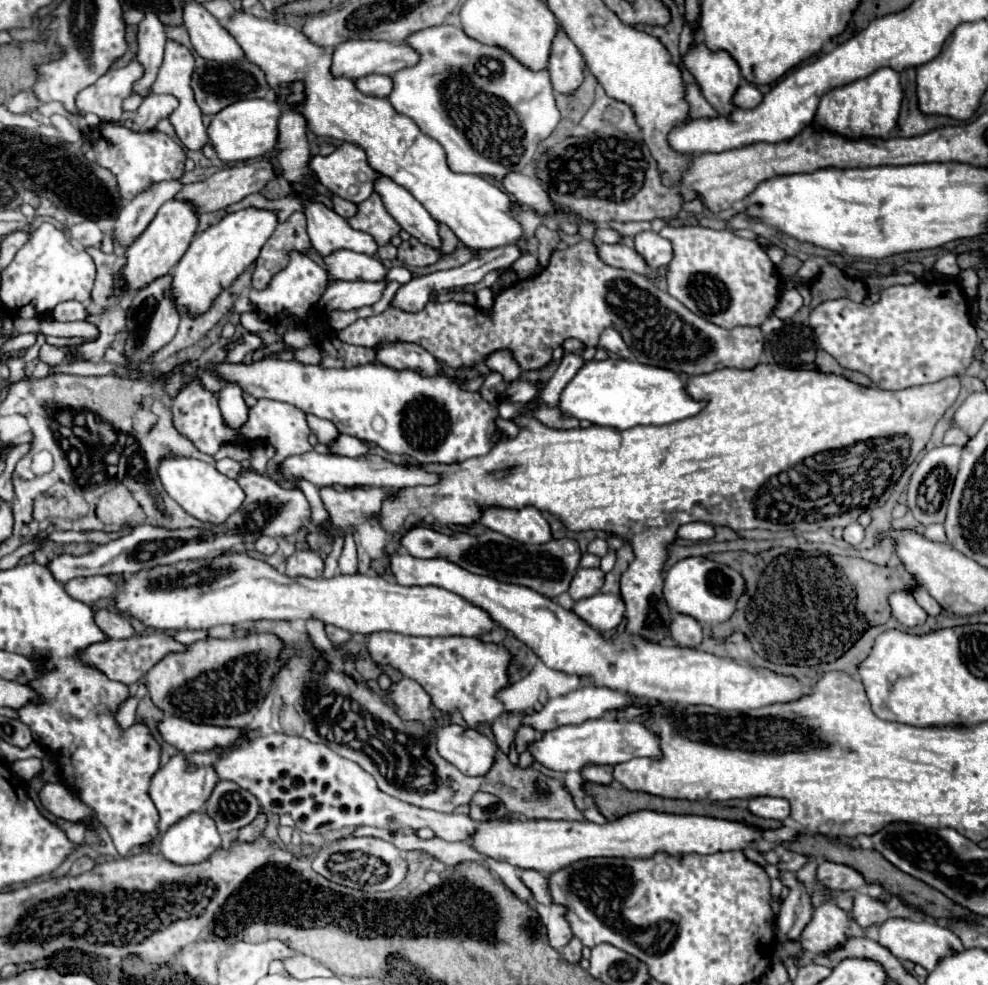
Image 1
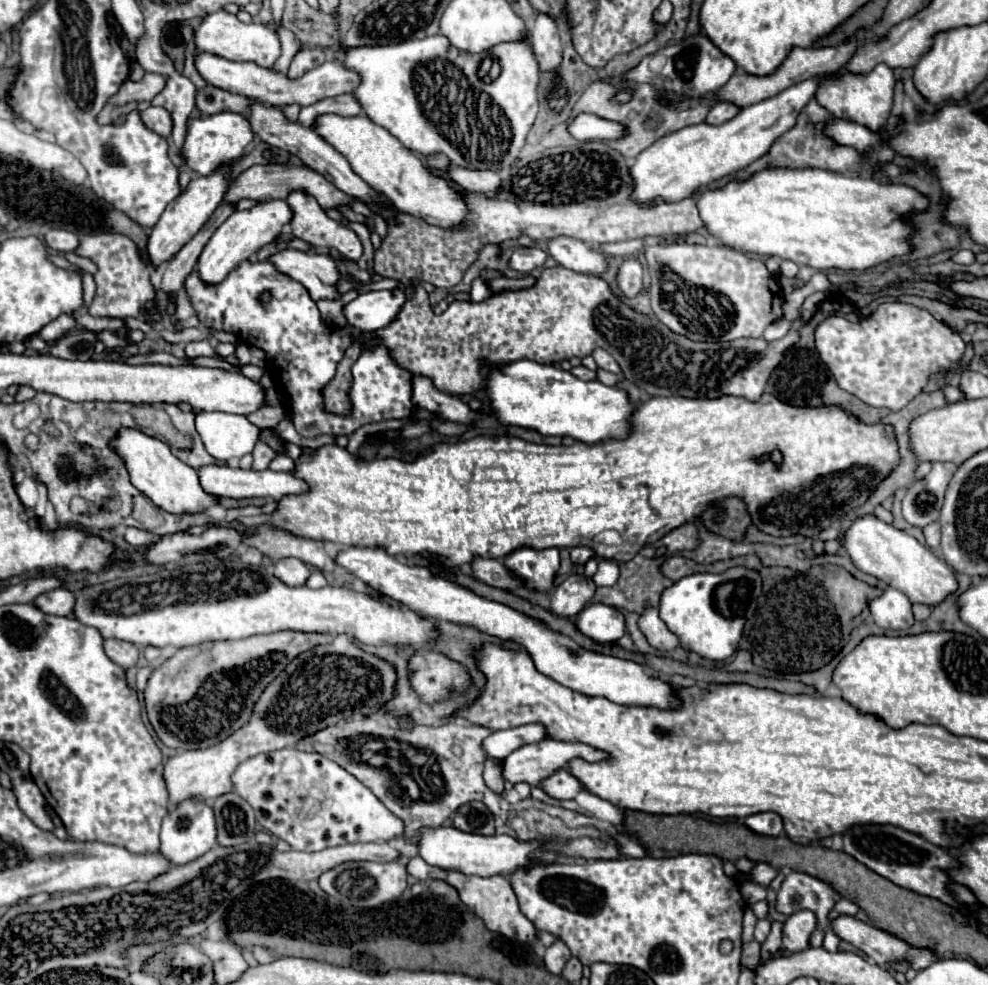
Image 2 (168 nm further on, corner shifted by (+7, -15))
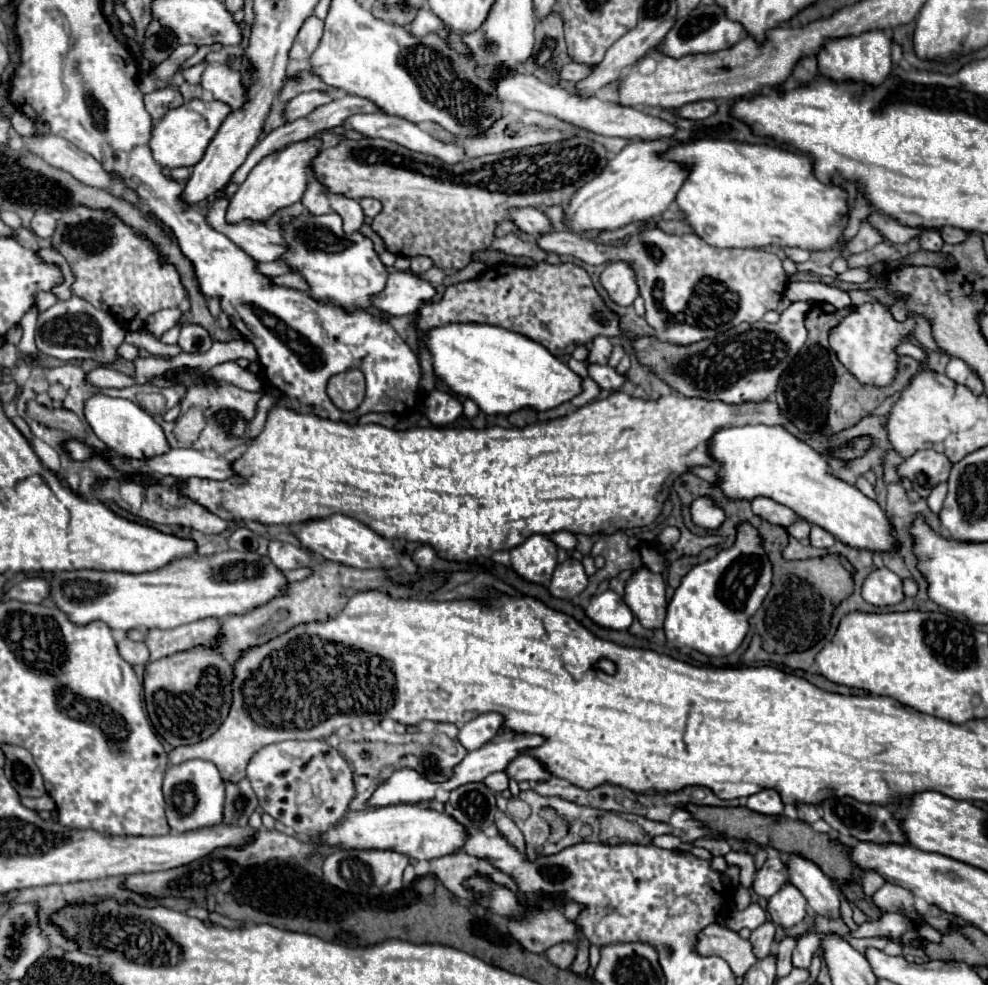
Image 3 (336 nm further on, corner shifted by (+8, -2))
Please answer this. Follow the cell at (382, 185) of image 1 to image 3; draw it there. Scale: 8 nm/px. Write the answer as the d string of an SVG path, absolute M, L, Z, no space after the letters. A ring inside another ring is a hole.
M209 64L203 72L201 86L213 92L215 100L229 104L233 110L241 110L247 102L247 84L243 82L241 72L233 70L229 64Z

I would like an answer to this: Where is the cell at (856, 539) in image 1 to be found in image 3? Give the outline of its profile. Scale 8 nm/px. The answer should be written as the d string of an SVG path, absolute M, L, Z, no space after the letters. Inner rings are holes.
M819 526L811 528L811 538L809 540L811 540L811 546L815 546L815 548L829 548L829 546L835 544L833 534L829 534L827 530L823 530Z

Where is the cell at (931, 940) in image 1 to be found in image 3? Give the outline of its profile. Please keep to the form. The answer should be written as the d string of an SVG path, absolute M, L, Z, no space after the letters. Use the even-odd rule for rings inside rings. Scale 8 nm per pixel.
M789 856L787 868L791 874L791 884L805 894L807 904L821 916L837 920L841 918L839 892L835 884L809 860L801 856Z

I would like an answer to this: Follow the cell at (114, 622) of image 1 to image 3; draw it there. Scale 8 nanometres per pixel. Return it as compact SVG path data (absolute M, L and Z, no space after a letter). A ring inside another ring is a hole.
M121 638L117 642L117 650L121 654L121 658L125 658L129 664L145 664L149 660L149 650L143 642L133 642L131 638Z

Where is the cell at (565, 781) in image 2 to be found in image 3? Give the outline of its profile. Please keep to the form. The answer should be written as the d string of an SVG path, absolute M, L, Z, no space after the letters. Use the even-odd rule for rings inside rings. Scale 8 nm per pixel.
M521 754L521 758L517 758L517 762L513 762L513 766L509 766L509 770L505 770L505 772L507 772L507 776L515 778L517 782L521 782L521 780L541 782L541 780L551 778L551 772L545 768L545 764L531 754Z

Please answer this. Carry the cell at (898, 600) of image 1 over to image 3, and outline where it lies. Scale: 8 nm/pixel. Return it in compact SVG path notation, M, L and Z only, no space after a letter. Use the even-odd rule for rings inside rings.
M889 568L873 570L863 584L861 596L865 602L869 602L873 606L881 606L881 608L895 606L905 598L903 596L903 582Z

